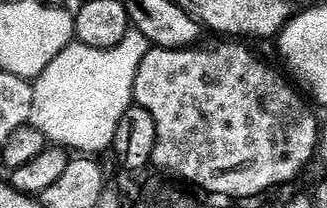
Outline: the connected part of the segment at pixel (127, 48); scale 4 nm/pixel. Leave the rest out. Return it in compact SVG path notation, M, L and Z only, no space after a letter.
M131 28L116 47L98 50L82 44L66 46L49 68L39 78L34 79L33 112L30 125L36 126L51 144L60 144L68 151L83 156L99 156L103 149L114 144L114 134L125 112L133 105L135 96L135 77L141 60L147 54L149 43L141 31Z

